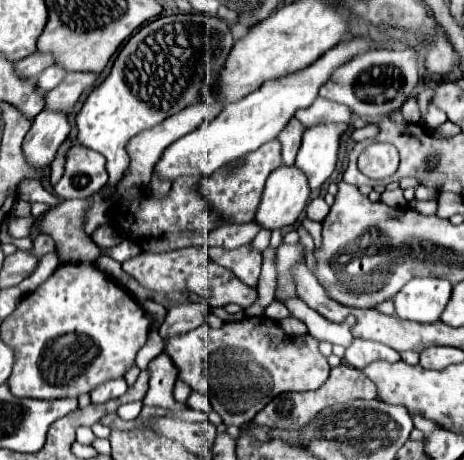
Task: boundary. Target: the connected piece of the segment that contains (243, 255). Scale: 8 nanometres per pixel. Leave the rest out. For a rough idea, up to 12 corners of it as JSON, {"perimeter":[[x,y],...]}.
{"perimeter":[[246,243],[210,249],[210,259],[234,271],[250,287],[258,285],[262,253]]}

